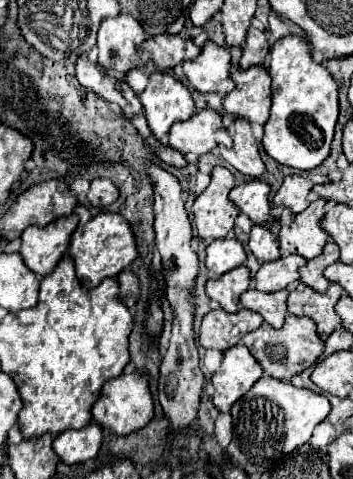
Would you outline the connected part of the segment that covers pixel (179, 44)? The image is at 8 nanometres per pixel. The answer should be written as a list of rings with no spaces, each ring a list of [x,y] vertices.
[[[172,34],[152,36],[142,44],[142,48],[152,54],[154,64],[162,72],[172,70],[176,64],[186,60],[186,40],[180,38],[178,34],[176,36]]]

